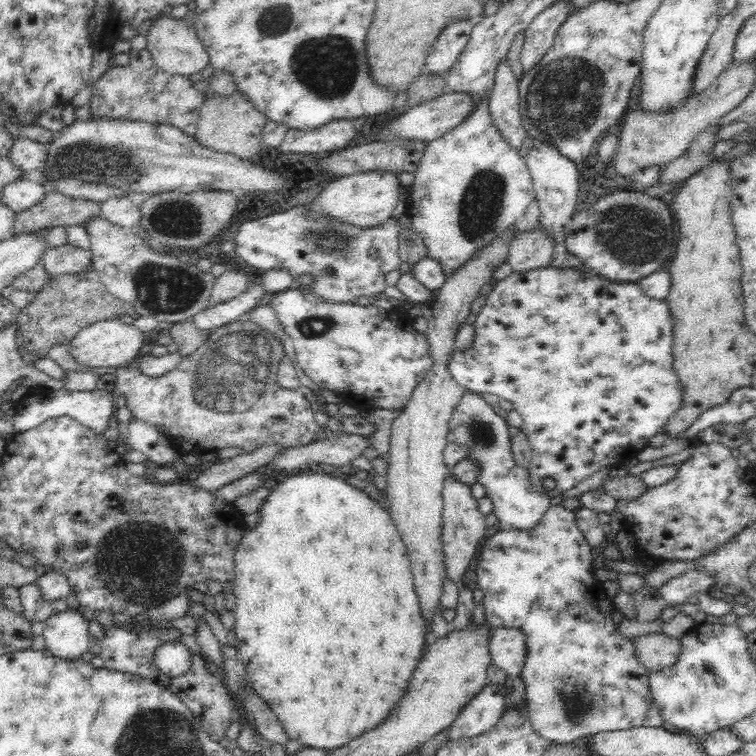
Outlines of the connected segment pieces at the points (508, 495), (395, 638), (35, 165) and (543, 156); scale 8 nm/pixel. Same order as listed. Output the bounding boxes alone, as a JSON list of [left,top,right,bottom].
[[448,390,550,530],[232,471,428,749],[11,139,47,174],[525,142,579,246]]

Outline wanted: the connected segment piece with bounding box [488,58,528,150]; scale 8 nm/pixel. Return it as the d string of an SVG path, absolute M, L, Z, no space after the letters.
M504 58L496 68L495 84L489 97L488 108L493 124L496 124L504 139L516 150L524 146L524 139L528 136L520 117L518 84L507 58Z

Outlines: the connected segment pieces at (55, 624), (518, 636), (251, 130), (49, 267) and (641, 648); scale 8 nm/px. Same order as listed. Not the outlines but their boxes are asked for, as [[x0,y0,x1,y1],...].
[[43,609,91,659],[488,627,528,680],[194,90,268,161],[41,244,93,276],[633,633,681,672]]

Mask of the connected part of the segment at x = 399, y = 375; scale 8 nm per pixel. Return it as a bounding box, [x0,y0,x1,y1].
[268,285,434,413]

